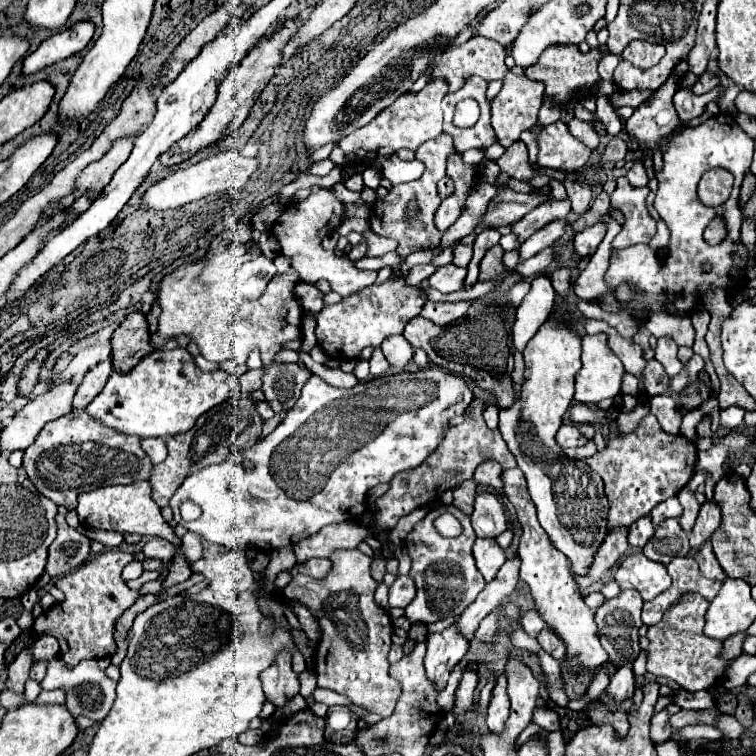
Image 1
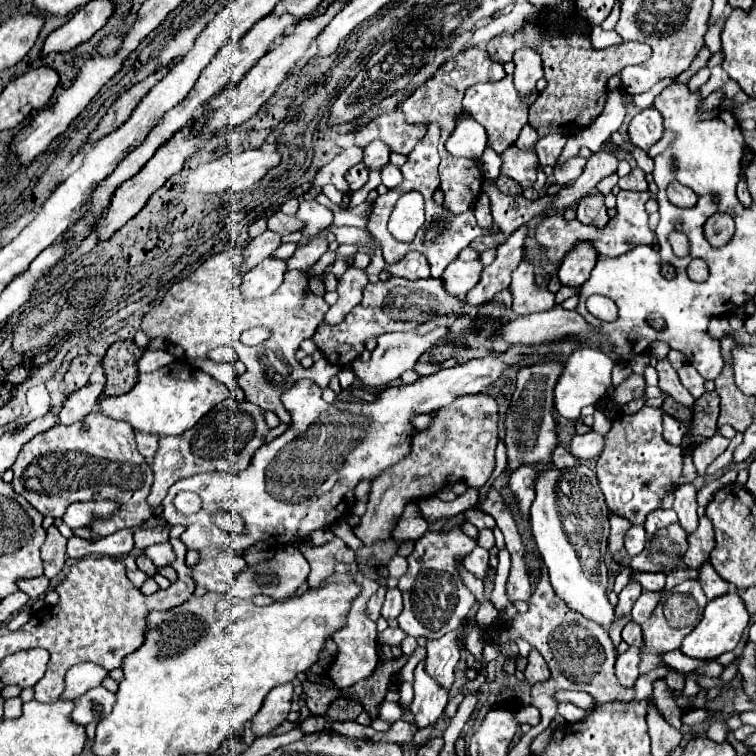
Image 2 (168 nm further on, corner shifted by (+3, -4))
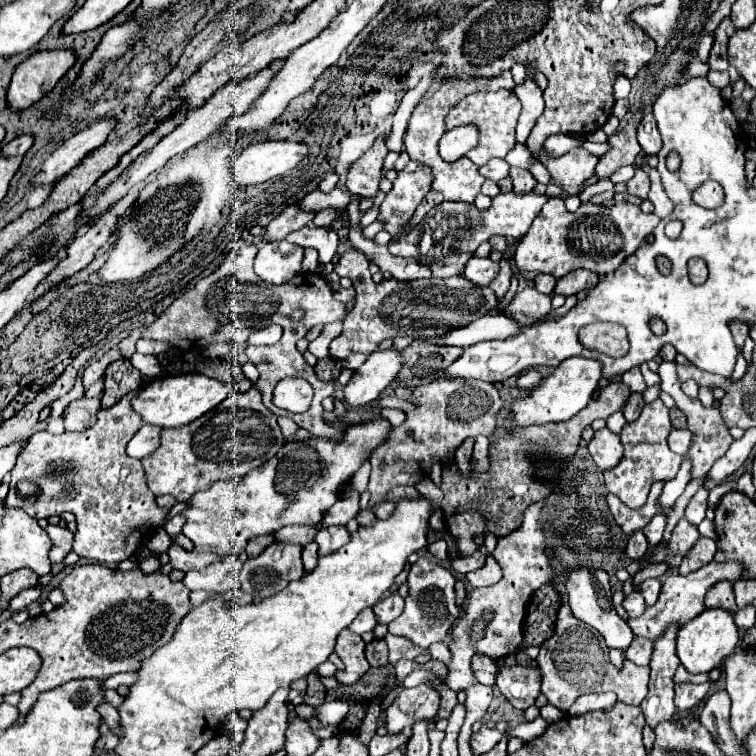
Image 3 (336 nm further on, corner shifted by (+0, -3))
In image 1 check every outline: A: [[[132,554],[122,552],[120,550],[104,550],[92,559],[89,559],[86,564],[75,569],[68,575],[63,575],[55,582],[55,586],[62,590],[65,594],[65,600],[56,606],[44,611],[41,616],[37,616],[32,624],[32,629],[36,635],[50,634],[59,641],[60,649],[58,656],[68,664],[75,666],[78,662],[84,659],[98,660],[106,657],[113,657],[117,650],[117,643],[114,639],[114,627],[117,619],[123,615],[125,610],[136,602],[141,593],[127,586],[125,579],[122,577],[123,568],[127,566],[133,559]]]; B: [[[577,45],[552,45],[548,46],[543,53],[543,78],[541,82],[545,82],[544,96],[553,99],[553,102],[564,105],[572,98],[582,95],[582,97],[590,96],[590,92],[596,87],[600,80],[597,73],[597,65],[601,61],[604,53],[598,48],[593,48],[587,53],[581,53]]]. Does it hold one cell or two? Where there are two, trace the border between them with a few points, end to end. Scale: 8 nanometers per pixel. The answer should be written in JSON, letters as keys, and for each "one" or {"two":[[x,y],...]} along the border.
{"A":"one","B":"one"}

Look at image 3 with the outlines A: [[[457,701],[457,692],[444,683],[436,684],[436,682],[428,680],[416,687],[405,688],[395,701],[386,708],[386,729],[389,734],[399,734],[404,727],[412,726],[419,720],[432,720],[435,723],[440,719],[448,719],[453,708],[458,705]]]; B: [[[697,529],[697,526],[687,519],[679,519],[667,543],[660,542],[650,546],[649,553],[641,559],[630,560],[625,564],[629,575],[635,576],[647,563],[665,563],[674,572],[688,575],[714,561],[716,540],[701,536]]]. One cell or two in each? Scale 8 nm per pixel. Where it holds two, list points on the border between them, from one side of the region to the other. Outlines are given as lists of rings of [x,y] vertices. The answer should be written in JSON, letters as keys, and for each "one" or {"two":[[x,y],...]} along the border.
{"A":{"two":[[440,684],[437,688],[440,695],[439,706],[432,720]]},"B":{"two":[[701,536],[686,551],[677,570]]}}

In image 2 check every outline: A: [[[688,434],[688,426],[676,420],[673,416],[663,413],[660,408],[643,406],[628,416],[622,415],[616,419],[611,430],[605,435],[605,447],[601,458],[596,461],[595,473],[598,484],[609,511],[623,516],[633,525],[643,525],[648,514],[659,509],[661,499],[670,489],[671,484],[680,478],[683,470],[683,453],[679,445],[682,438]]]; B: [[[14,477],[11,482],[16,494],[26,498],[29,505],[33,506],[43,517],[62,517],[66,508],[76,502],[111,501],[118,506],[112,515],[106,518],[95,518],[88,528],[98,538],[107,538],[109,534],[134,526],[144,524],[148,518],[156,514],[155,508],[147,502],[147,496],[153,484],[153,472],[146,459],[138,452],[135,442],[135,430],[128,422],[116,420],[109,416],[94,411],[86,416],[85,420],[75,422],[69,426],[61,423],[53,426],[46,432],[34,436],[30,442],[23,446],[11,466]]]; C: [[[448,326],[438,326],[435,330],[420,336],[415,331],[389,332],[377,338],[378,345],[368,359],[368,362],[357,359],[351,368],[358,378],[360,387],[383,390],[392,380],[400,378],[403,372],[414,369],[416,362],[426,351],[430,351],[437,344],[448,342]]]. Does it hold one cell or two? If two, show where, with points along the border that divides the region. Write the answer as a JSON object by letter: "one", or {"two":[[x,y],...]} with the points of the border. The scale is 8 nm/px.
{"A":{"two":[[663,413],[663,439],[668,443],[678,445]]},"B":"one","C":"one"}

